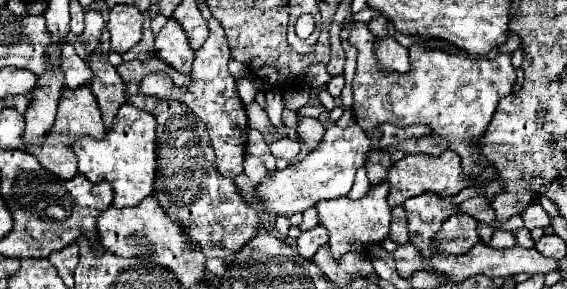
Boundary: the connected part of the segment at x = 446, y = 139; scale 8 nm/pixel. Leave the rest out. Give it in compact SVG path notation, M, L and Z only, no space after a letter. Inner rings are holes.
M352 20L348 24L350 36L348 42L358 50L358 68L352 80L352 92L354 92L354 118L360 128L364 128L372 136L372 126L390 122L394 126L408 126L408 124L428 124L436 132L432 140L408 140L398 146L398 150L404 150L406 154L430 154L430 156L440 156L444 150L454 150L462 158L464 174L476 174L480 172L480 166L486 166L488 160L474 148L474 142L484 134L488 120L492 120L492 114L498 106L498 100L502 96L508 96L512 92L512 86L516 82L516 70L510 64L510 54L498 54L494 60L490 58L470 58L470 56L460 56L460 54L450 54L440 48L426 48L414 42L410 46L410 72L404 76L398 74L382 74L376 66L374 58L374 44L376 36L368 30L368 24Z

